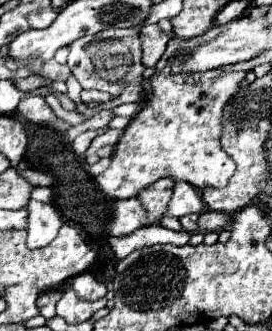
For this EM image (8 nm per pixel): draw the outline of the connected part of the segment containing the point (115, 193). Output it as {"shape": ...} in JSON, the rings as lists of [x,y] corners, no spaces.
{"shape":[[[171,59],[167,63],[167,67],[151,79],[151,87],[153,87],[155,97],[145,101],[143,109],[131,119],[129,127],[125,129],[123,137],[119,139],[119,143],[115,147],[111,167],[97,177],[97,183],[99,183],[101,191],[107,193],[109,197],[115,197],[115,199],[137,197],[137,193],[141,189],[149,187],[151,183],[155,183],[163,177],[171,177],[173,181],[187,181],[195,189],[201,189],[201,191],[205,187],[221,189],[229,183],[229,179],[235,171],[235,161],[221,149],[221,143],[219,143],[221,115],[223,115],[225,103],[239,91],[239,81],[245,79],[245,71],[223,73],[223,71],[215,69],[215,71],[209,71],[209,73],[171,75],[169,69],[171,69]]]}

